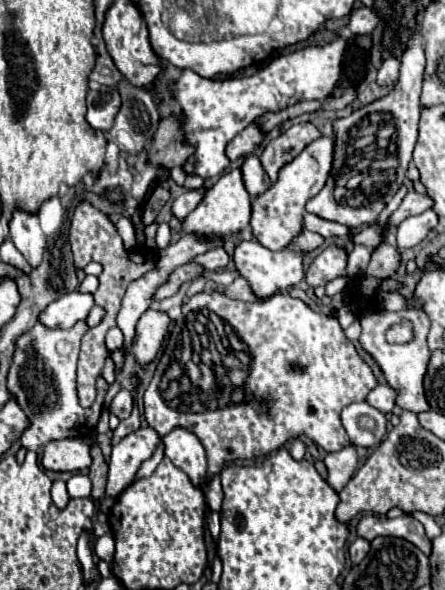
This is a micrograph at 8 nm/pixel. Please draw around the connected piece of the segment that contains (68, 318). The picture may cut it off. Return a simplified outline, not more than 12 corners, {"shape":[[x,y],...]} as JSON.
{"shape":[[66,293],[50,303],[38,321],[70,329],[94,307],[90,293]]}

